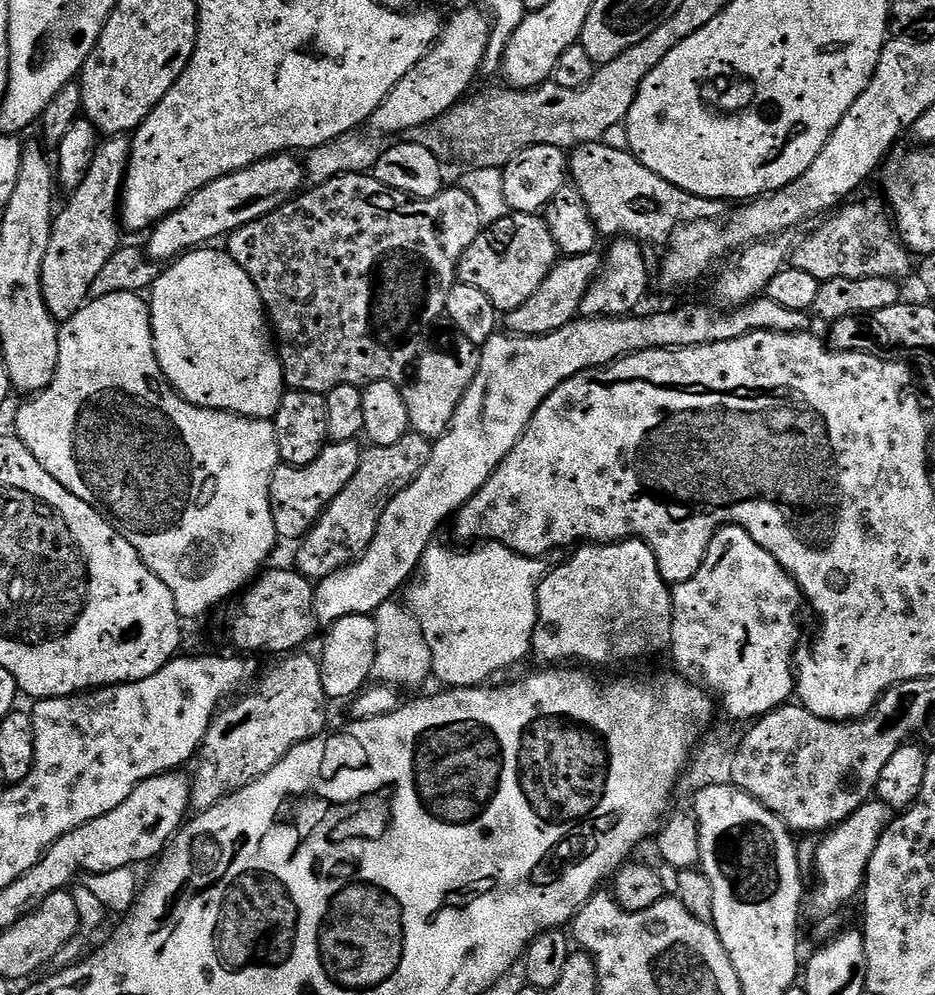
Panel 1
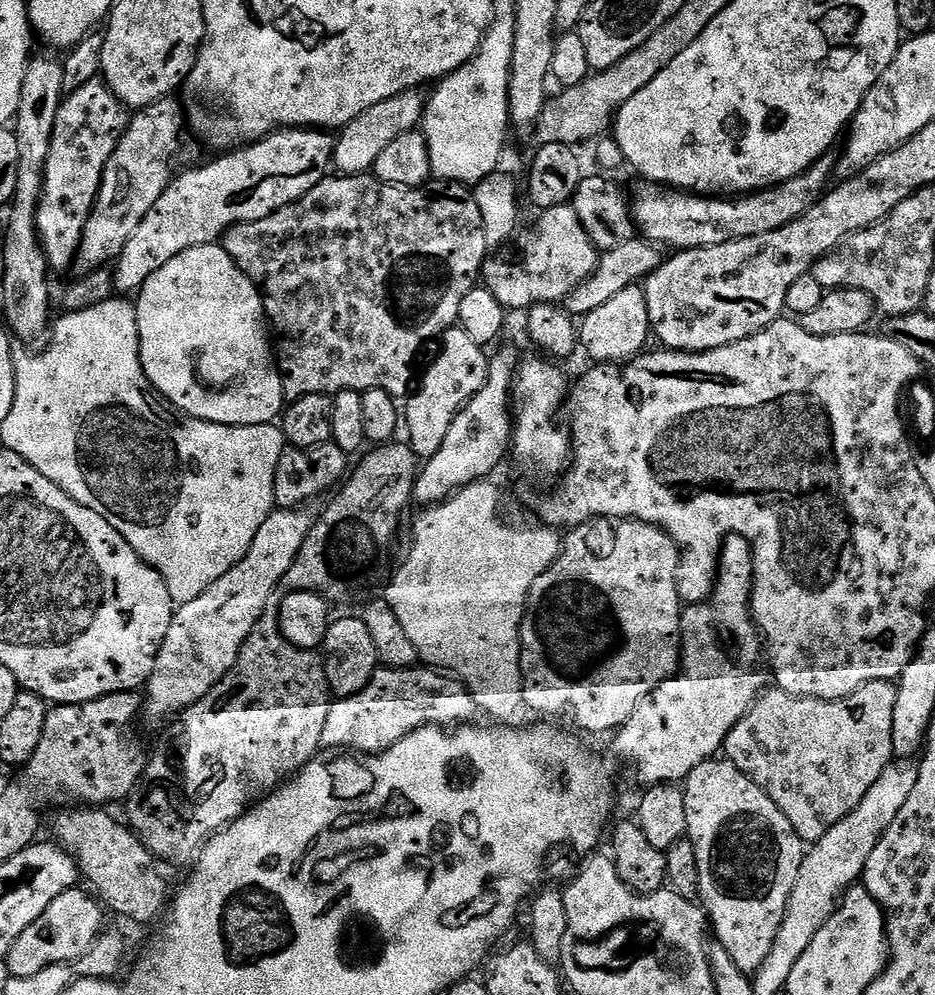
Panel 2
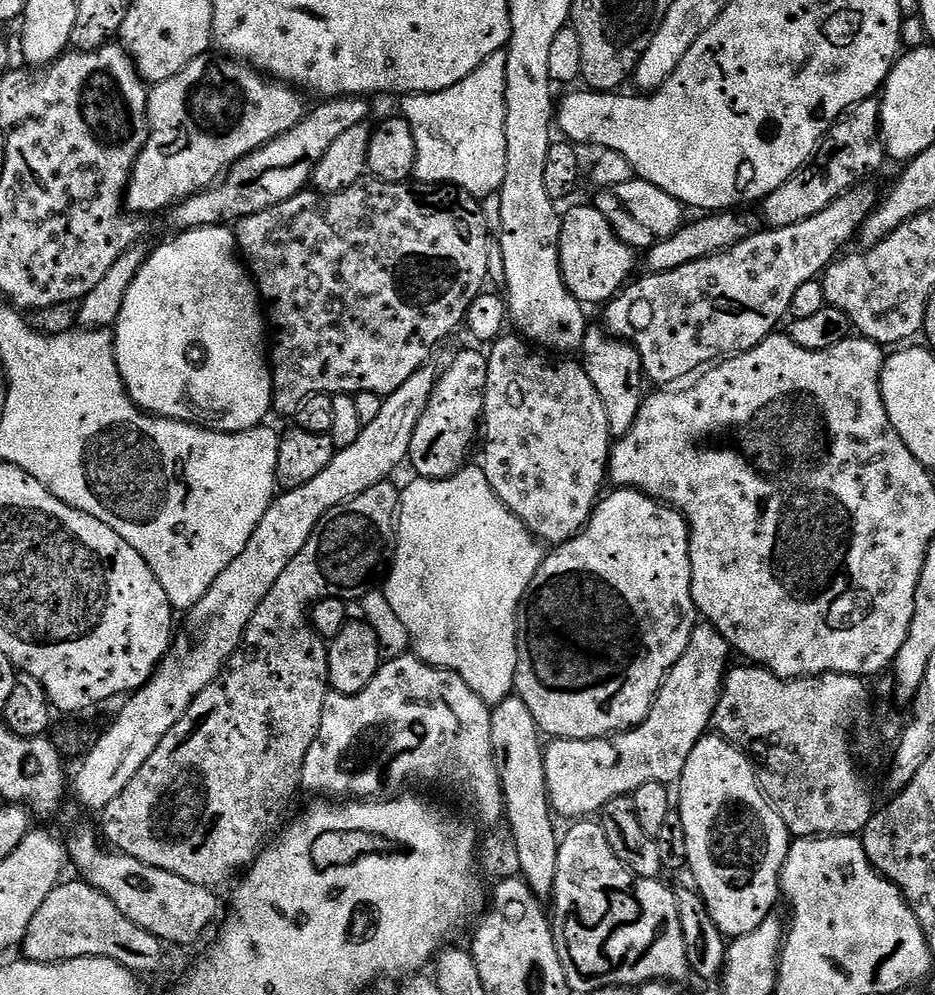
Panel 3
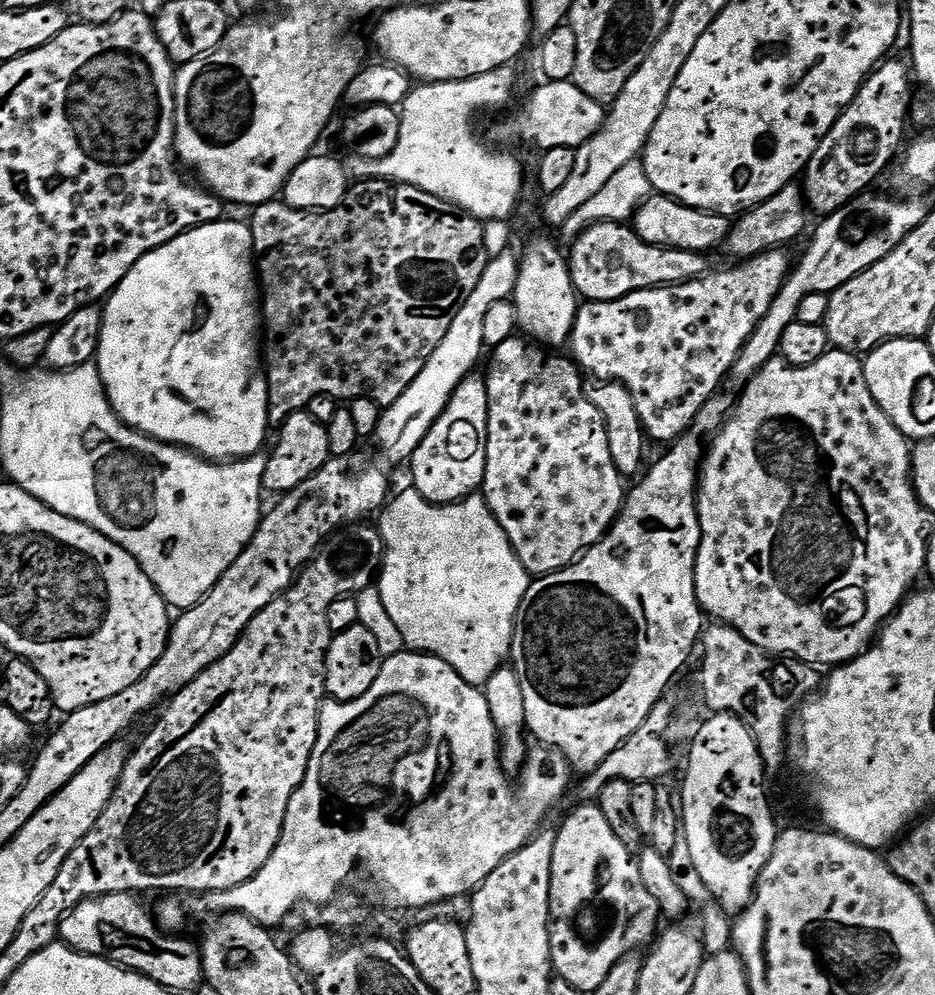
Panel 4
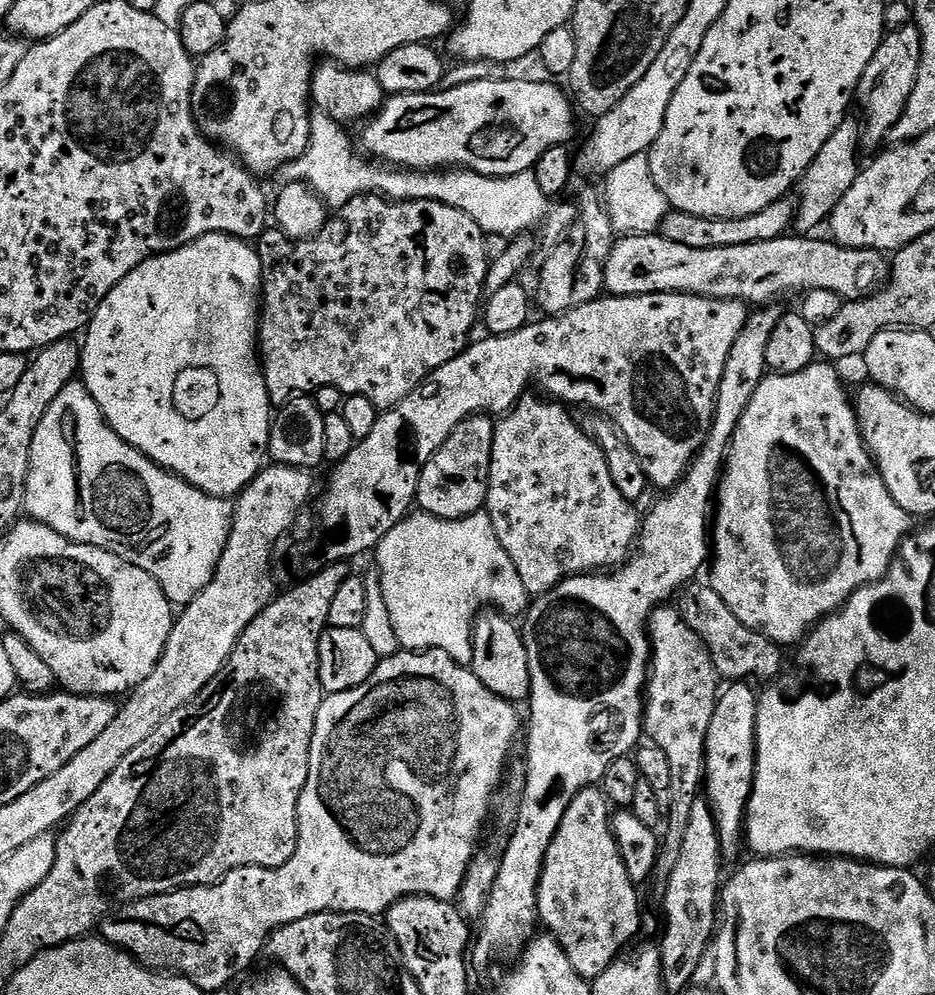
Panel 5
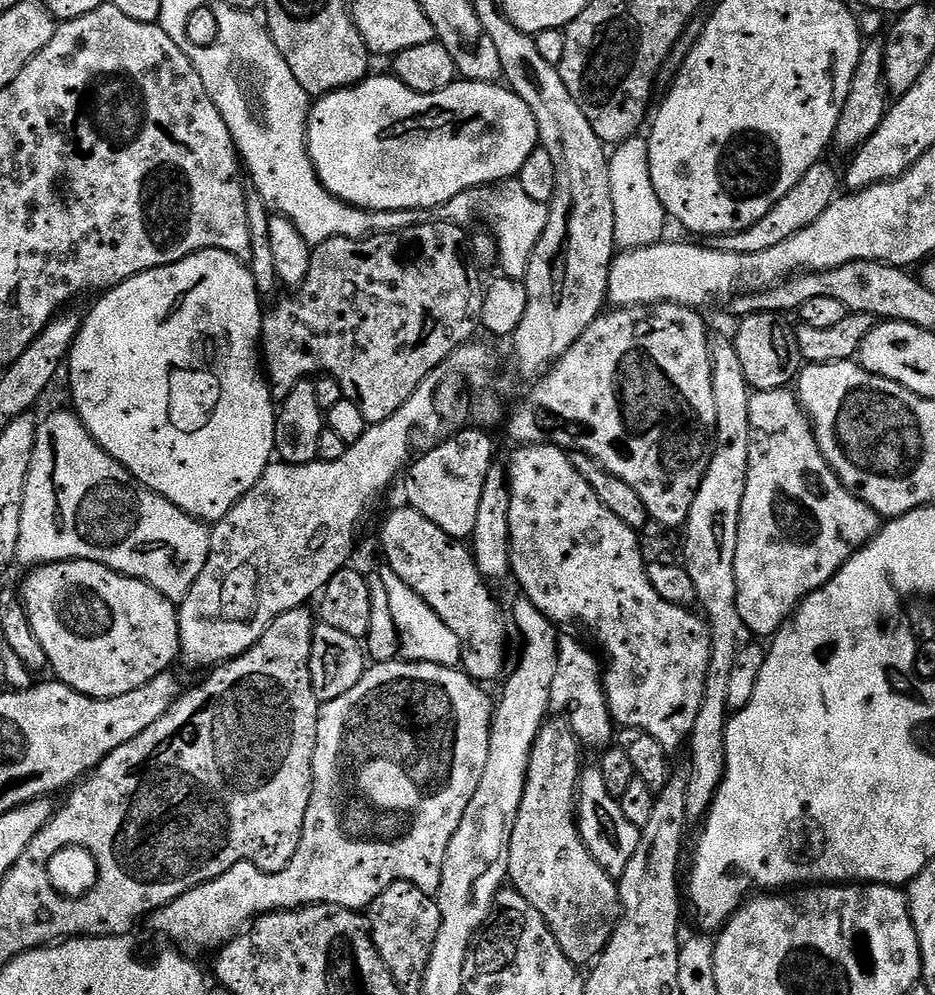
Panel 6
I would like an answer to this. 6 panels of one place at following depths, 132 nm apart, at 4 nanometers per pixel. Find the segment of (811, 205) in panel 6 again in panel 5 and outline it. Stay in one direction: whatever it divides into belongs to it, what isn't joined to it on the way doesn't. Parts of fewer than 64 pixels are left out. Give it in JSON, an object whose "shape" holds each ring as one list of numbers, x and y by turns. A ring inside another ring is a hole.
{"shape":[[785,198,766,206,766,210,758,214,742,218,702,218,672,210,661,222,658,232,670,242,679,242,682,246,694,246,694,250,710,250,718,246,746,246,750,242,770,242,785,235,793,227,795,219,795,203]]}

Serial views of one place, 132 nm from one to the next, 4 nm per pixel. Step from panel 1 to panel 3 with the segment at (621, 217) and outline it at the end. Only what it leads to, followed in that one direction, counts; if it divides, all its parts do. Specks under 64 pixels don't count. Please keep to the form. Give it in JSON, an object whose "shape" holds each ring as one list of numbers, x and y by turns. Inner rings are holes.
{"shape":[[873,98,858,102,848,109,835,124,827,129,826,135,814,157,807,166,795,172,790,179,778,186,762,201,764,220,768,228,798,226,814,214,822,214,844,192,867,181,871,172,876,172,886,161,886,149,882,139,880,122,880,100]]}

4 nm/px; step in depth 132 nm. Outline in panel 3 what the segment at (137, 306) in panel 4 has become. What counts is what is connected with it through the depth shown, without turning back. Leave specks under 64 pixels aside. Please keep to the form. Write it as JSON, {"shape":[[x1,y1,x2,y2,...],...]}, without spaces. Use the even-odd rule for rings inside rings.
{"shape":[[231,227,190,228,176,234,169,244,156,248,145,259,134,282,126,290,122,310,114,325,116,361,120,377,127,392,137,406,154,416,165,416,167,420,184,420,187,424,198,424,201,428,212,428,215,432,245,432,261,427,272,412,272,369,270,367,270,344,266,339,266,312,262,307,260,293,236,246,236,234]]}

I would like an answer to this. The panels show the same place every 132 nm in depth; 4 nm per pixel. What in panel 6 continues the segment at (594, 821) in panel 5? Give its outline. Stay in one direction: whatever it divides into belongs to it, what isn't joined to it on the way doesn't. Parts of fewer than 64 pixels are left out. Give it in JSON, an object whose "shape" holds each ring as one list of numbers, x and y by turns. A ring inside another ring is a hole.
{"shape":[[553,715,541,725,510,838,508,880,514,891,542,914,558,946,562,946,562,954,572,964,584,966,595,961,608,945,622,909,617,881,586,850,576,826,580,752,582,745,563,715]]}

